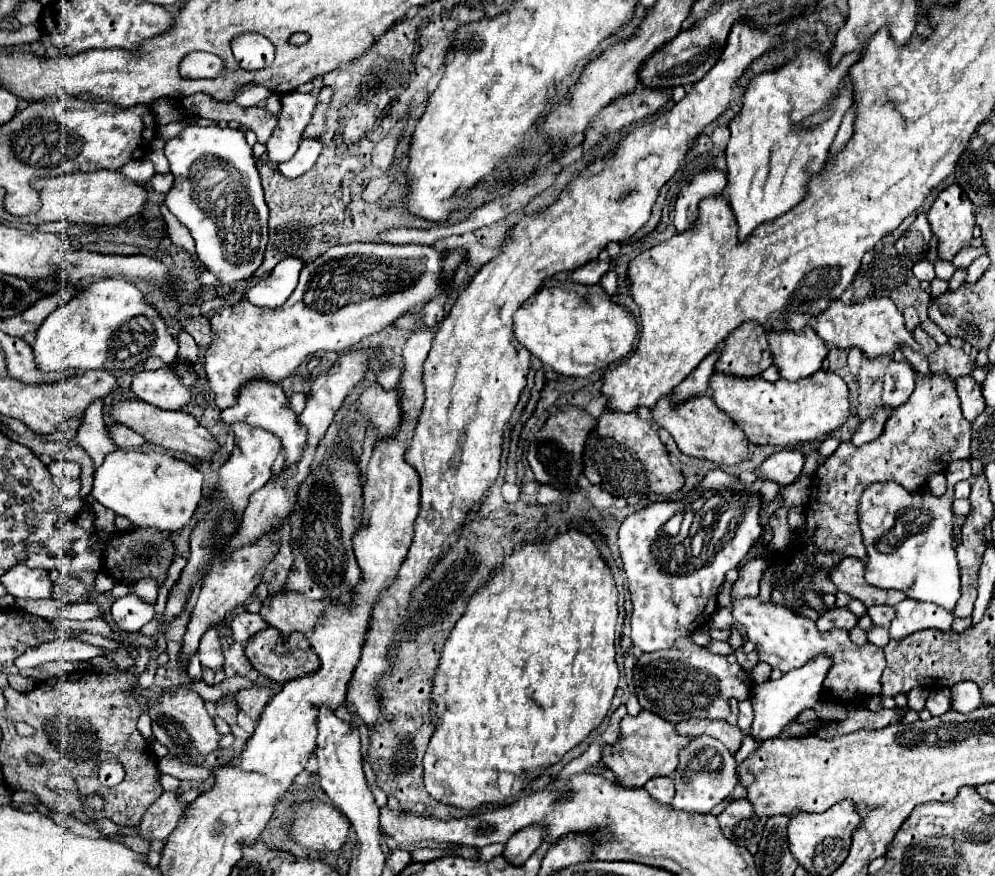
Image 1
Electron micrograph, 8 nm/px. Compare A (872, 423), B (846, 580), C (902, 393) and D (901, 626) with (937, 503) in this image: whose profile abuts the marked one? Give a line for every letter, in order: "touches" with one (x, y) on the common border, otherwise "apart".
A: apart
B: touches (877, 586)
C: apart
D: touches (930, 602)

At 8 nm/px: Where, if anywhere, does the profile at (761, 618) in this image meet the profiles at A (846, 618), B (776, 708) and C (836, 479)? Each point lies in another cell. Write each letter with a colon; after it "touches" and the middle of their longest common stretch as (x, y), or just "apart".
A: touches (830, 628)
B: touches (809, 660)
C: touches (778, 603)

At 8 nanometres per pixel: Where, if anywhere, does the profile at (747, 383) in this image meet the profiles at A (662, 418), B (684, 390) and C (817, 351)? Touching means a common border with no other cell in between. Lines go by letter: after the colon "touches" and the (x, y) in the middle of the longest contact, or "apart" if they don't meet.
A: touches (731, 420)
B: touches (709, 378)
C: touches (802, 377)

